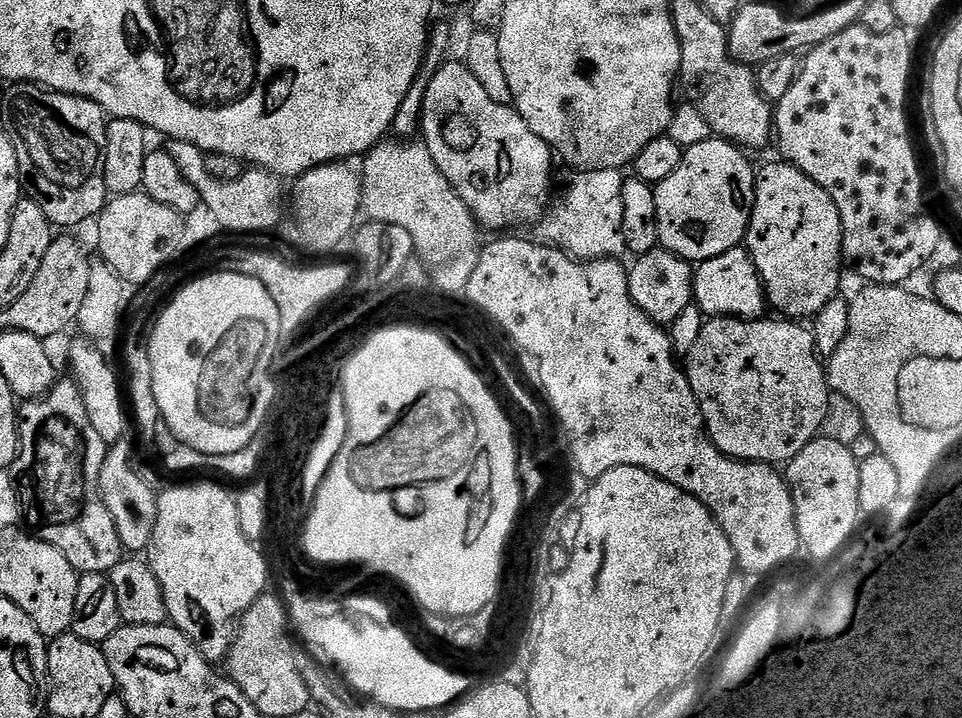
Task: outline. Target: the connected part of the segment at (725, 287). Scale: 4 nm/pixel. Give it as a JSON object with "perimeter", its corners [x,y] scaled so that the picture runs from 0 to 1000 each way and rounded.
{"perimeter":[[[773,343],[755,348],[755,354],[746,354],[746,359],[727,364],[719,382],[719,415],[736,443],[763,440],[770,446],[788,446],[800,429],[794,396]]]}

